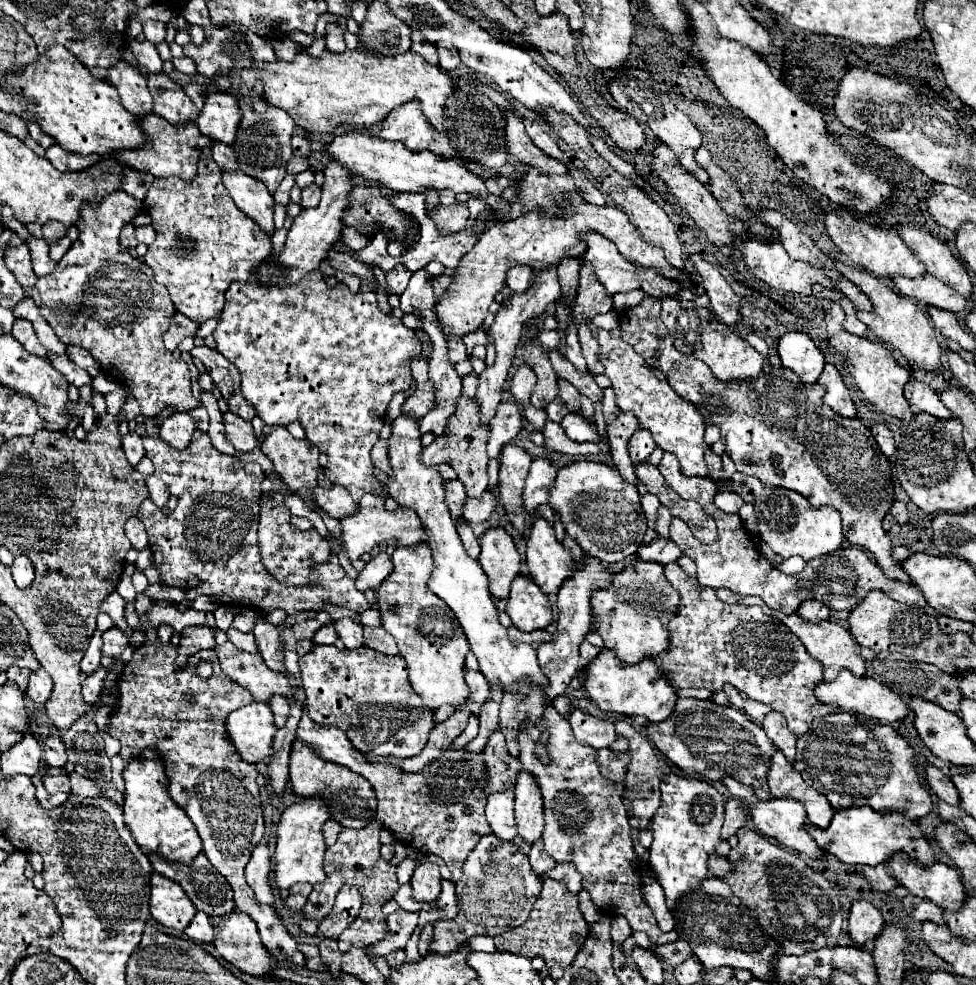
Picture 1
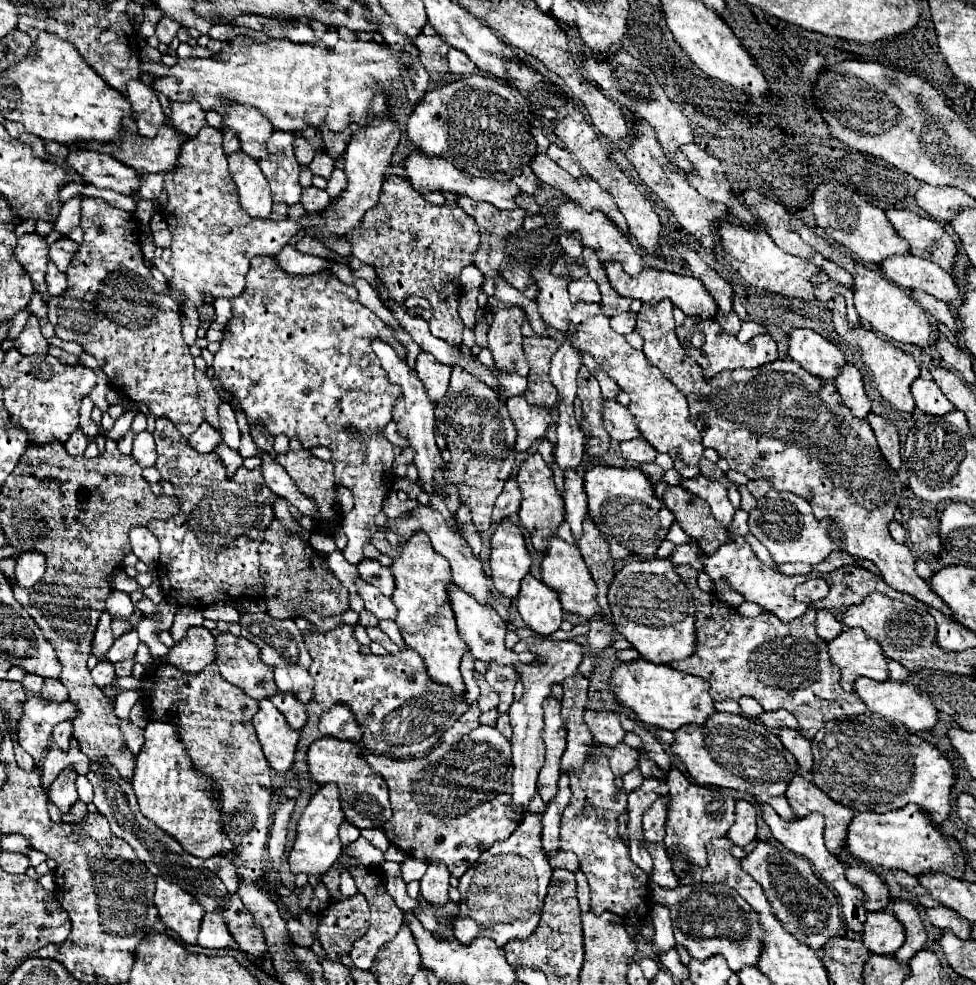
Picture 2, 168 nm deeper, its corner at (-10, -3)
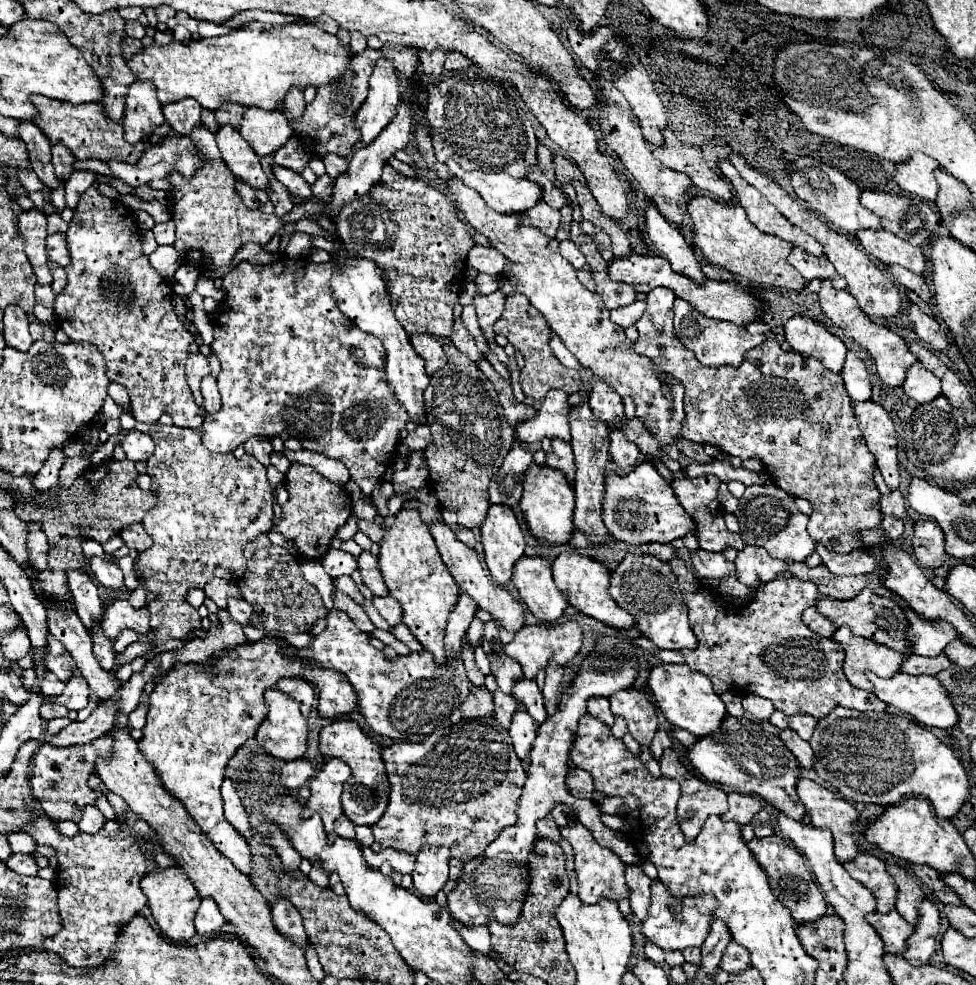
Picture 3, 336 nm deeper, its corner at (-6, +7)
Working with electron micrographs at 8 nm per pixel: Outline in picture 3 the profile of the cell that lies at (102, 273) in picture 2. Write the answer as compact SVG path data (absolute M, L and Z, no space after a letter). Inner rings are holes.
M95 186L81 194L79 206L67 230L71 264L65 268L67 286L55 296L57 324L71 340L91 342L99 348L105 358L109 380L127 388L137 420L151 424L159 420L163 412L167 412L177 426L197 428L203 422L203 410L199 410L193 402L193 394L185 378L185 360L189 358L189 348L195 338L179 322L171 302L173 292L141 252L139 236L141 234L133 210L127 210L123 204L103 196Z

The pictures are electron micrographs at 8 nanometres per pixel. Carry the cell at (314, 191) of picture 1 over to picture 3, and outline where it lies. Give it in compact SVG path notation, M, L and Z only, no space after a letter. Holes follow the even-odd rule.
M275 166L275 178L279 178L279 182L283 182L293 196L299 196L299 198L311 198L313 196L311 184L307 184L301 178L301 174L297 174L297 172L289 170L289 168Z

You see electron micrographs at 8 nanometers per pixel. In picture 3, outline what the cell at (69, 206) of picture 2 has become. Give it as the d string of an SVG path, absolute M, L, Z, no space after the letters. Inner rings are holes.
M77 170L71 174L71 178L65 182L65 198L67 198L67 208L75 210L79 204L79 196L95 182L95 172L87 170Z

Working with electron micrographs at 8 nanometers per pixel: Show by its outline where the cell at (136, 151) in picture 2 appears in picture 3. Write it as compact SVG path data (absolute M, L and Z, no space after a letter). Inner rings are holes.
M43 96L33 98L33 102L37 104L39 110L39 118L35 118L35 124L43 130L43 134L47 134L49 142L59 142L59 140L65 142L71 154L79 160L95 158L107 162L109 158L115 158L115 160L125 160L129 164L135 164L145 150L145 142L137 142L137 144L125 142L123 126L119 122L113 122L103 110L103 106L97 102L75 106L71 102L59 102Z

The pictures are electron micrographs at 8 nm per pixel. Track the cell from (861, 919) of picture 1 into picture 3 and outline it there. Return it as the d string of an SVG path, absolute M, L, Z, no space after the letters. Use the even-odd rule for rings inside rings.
M891 910L889 914L879 914L871 912L865 916L865 920L875 928L879 938L885 944L885 952L891 954L903 954L907 948L907 938L913 932L913 926L903 920L903 916L897 910Z

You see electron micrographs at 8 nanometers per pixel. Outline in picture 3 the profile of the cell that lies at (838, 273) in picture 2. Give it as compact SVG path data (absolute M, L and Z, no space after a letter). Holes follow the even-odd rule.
M723 160L723 162L719 162L719 168L731 180L731 184L733 184L733 188L737 192L737 198L739 198L741 206L747 212L747 218L761 232L779 236L779 238L791 242L793 246L799 246L805 252L815 254L817 258L825 256L823 254L823 246L815 238L811 238L809 234L805 234L801 228L793 226L783 214L779 214L777 208L773 208L773 204L761 192L757 192L755 188L751 188L751 184L739 176L739 172L735 170L735 166L731 162Z

